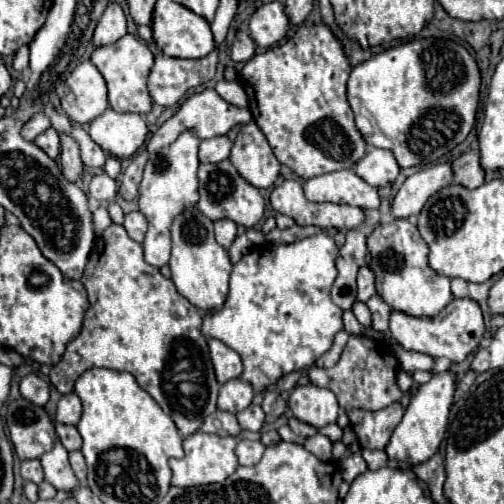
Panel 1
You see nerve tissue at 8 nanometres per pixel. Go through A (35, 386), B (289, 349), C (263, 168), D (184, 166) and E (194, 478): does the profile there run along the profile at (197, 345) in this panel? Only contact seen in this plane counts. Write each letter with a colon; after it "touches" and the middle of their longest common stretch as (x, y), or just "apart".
A: touches (48, 382)
B: touches (200, 327)
C: apart
D: touches (145, 258)
E: touches (191, 433)

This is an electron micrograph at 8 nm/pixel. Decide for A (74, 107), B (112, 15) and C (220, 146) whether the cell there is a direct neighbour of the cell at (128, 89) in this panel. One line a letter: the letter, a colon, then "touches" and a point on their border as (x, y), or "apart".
A: touches (103, 79)
B: touches (109, 43)
C: apart

